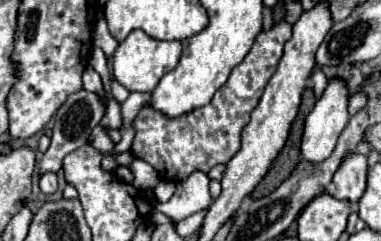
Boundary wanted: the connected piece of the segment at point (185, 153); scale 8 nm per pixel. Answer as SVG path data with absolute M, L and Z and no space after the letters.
M284 20L268 32L260 32L248 56L232 70L228 82L214 94L212 102L190 114L182 114L182 118L166 118L158 114L158 110L144 106L132 122L136 130L132 154L154 166L162 180L174 184L186 180L194 170L208 174L216 164L226 164L240 150L240 130L250 122L250 112L256 108L268 80L276 72L282 48L290 36L292 26Z

